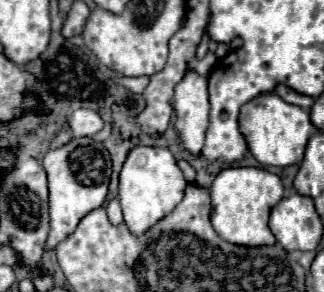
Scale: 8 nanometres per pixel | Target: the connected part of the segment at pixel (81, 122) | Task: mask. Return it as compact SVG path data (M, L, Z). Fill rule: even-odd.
M74 110L70 116L70 128L74 132L76 138L84 138L84 136L94 136L96 132L100 132L104 126L102 118L98 116L98 112L94 110Z

